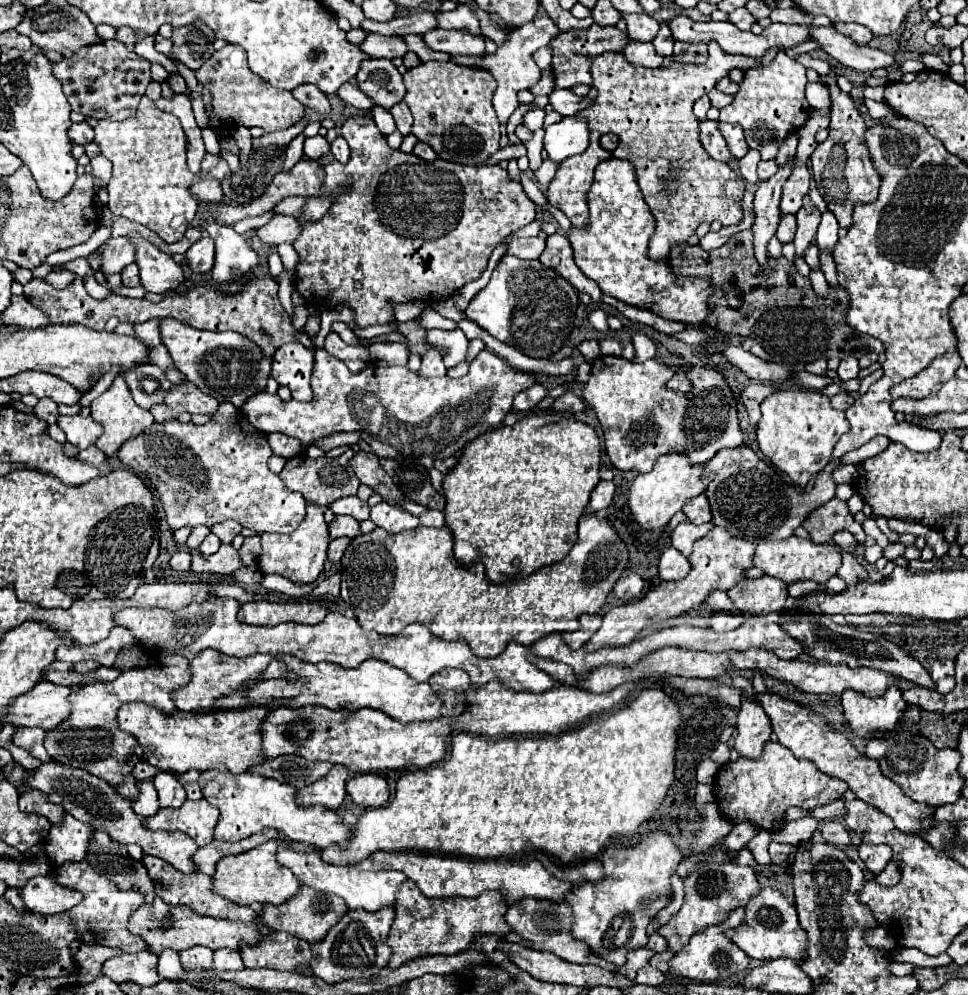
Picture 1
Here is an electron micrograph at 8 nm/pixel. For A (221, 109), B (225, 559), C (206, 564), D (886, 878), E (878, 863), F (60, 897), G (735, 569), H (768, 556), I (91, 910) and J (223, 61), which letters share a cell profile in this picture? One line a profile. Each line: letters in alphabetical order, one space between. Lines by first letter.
A J
B C
D
E
F
G
H
I

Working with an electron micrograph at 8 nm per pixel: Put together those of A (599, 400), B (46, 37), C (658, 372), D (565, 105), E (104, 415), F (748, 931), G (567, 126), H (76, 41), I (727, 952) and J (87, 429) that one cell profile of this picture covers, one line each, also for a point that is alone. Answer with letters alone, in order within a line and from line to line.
A C
B H
D
E
F
G
I
J

